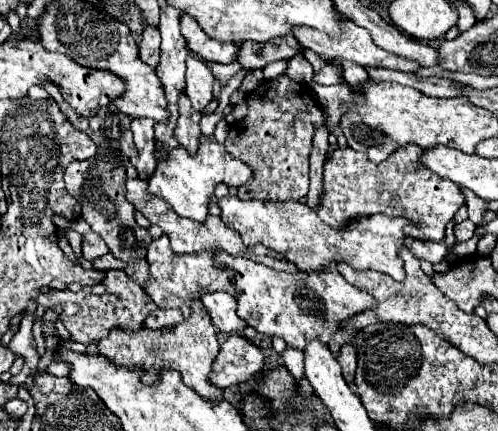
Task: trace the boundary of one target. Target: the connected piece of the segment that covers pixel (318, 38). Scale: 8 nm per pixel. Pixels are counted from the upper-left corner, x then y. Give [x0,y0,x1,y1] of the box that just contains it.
[293,20,421,72]

